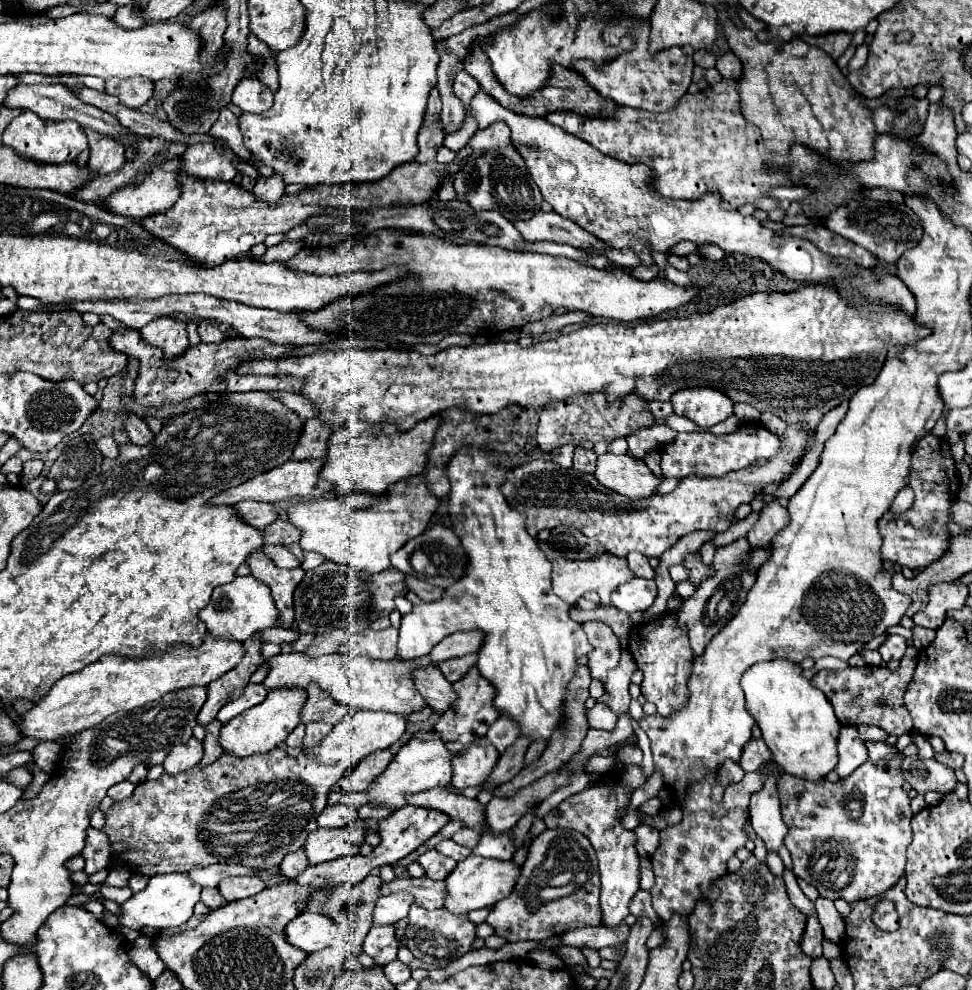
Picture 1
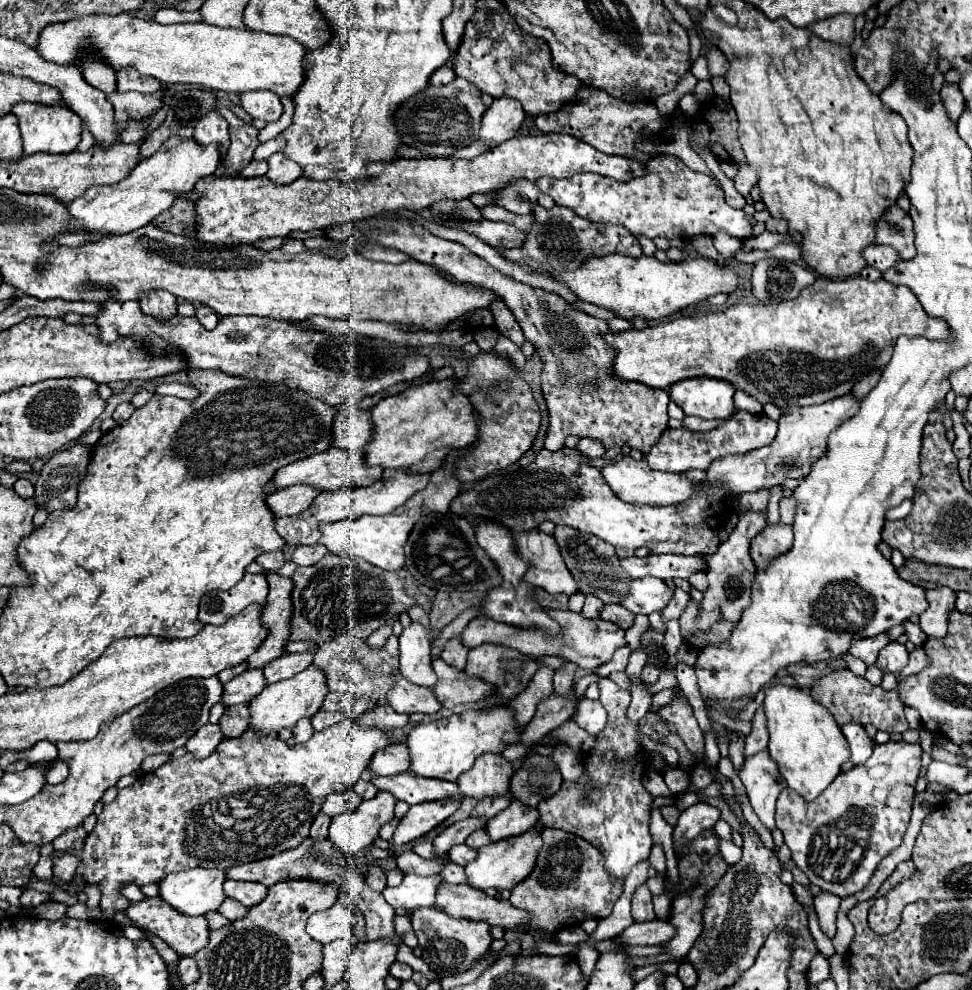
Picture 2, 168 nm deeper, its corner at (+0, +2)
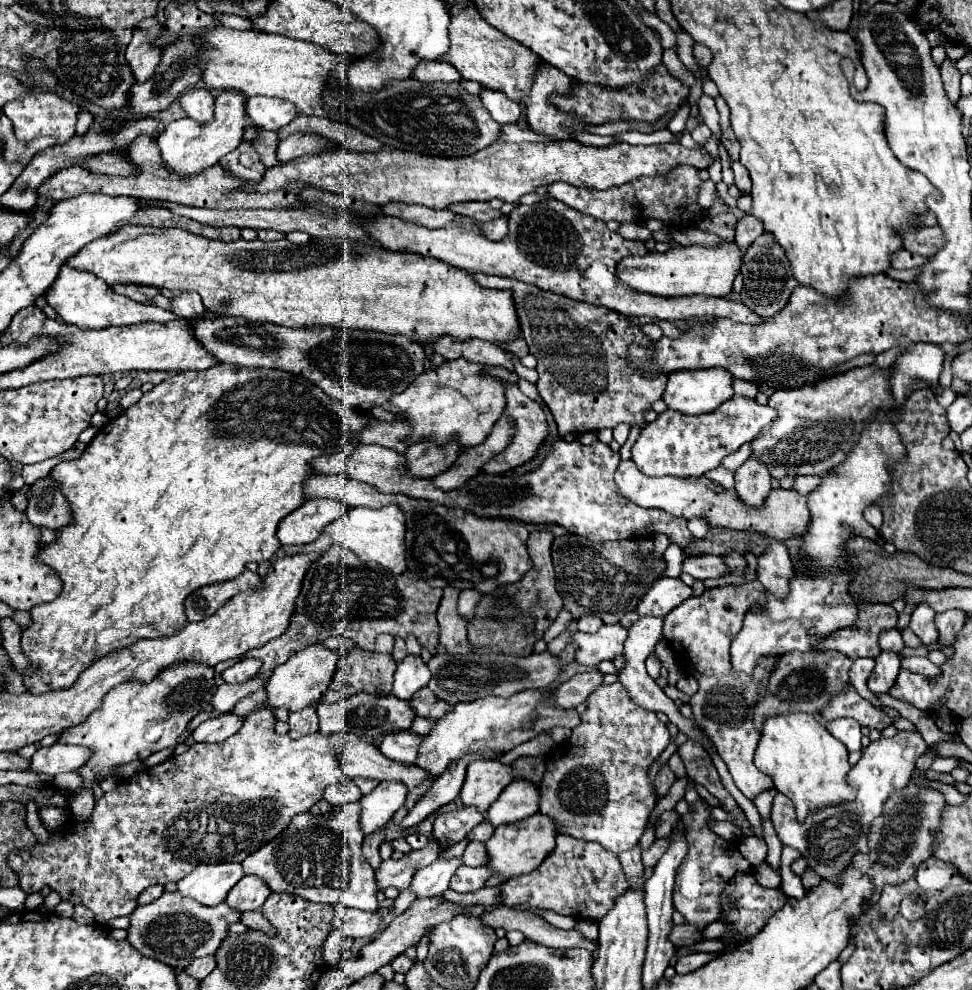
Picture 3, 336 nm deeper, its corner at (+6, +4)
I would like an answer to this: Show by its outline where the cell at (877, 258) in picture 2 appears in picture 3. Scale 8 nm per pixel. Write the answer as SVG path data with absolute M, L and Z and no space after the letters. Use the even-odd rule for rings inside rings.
M900 250L900 252L894 252L890 256L890 264L892 268L898 268L898 270L906 270L906 268L914 268L918 264L926 262L926 258L918 256L918 254L910 254L908 250Z

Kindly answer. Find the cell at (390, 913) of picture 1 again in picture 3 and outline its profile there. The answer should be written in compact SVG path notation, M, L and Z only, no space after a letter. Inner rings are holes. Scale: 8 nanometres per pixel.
M438 858L434 864L418 870L412 876L412 882L408 886L410 892L416 894L416 898L434 898L434 896L442 896L448 890L450 878L456 872L456 868L462 862L458 858L452 860L442 860Z

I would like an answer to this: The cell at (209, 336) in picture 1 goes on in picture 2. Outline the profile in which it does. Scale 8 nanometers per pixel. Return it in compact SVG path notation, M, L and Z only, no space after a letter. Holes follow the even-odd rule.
M204 304L196 308L196 318L198 318L198 322L200 322L206 330L214 330L216 324L218 324L216 312L214 312L210 306L204 306Z

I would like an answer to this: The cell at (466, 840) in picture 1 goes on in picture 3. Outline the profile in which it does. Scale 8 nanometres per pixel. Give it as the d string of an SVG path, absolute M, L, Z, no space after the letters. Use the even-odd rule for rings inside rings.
M484 820L482 824L478 824L478 828L474 828L472 832L468 832L468 840L478 840L478 842L486 842L490 836L494 834L494 828L490 826L488 820Z

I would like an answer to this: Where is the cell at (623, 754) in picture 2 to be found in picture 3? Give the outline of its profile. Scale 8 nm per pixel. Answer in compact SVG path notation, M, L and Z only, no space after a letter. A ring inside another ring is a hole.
M618 682L596 688L586 702L588 710L582 714L582 724L574 728L570 740L558 746L552 758L548 758L546 776L540 788L540 814L554 822L558 834L598 842L618 856L620 852L634 848L646 830L648 816L656 804L656 794L648 784L648 766L668 746L670 732L654 712L636 706L626 692L622 692L622 684Z

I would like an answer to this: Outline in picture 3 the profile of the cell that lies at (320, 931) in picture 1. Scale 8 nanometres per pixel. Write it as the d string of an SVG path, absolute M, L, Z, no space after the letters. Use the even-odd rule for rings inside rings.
M338 904L334 908L334 920L332 928L342 930L344 936L350 938L360 938L360 936L372 936L380 928L382 920L378 914L372 912L358 912L354 908L346 908Z

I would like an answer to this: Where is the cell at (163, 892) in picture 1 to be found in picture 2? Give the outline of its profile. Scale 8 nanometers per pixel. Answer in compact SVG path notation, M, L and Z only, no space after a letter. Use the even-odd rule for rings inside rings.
M190 868L186 872L170 874L160 882L160 896L182 914L198 916L218 910L226 894L222 884L226 872L218 868Z

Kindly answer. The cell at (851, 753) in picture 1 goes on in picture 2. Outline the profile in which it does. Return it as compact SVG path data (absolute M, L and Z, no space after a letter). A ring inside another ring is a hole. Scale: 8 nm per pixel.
M844 724L842 734L850 744L852 762L854 764L864 764L868 760L868 756L872 754L872 748L874 748L874 744L868 738L864 726L860 726L860 724Z

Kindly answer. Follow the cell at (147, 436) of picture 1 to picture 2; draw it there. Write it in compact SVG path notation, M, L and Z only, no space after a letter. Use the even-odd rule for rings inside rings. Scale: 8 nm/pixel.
M118 404L118 408L114 410L114 420L118 422L118 424L122 424L122 422L126 422L130 416L132 416L132 412L134 412L136 408L132 406L132 404Z

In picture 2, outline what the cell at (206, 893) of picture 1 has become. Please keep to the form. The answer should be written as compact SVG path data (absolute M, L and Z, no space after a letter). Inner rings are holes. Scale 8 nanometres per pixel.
M226 898L224 902L222 902L222 906L218 908L218 912L222 914L222 916L226 916L228 920L240 920L240 918L244 918L246 916L246 908L244 906L240 906L236 900L230 900L230 898Z

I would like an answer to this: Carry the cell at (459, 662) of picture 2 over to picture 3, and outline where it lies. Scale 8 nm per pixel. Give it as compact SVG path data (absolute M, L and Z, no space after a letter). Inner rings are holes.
M446 588L438 606L438 626L440 626L440 644L448 654L468 654L470 644L466 640L466 620L458 614L458 590Z

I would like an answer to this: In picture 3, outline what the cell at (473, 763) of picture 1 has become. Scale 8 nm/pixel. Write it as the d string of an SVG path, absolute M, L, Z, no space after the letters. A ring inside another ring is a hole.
M474 760L468 764L460 798L464 806L476 806L480 812L486 812L510 782L510 766L500 760Z

